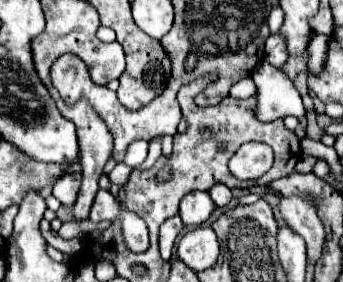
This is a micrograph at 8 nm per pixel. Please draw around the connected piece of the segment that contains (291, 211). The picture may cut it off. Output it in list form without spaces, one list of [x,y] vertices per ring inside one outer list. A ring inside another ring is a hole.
[[[288,196],[288,198],[280,200],[280,210],[282,210],[286,224],[306,240],[308,258],[312,262],[316,262],[322,254],[322,244],[326,240],[326,232],[316,214],[312,200],[306,200],[300,196]]]

